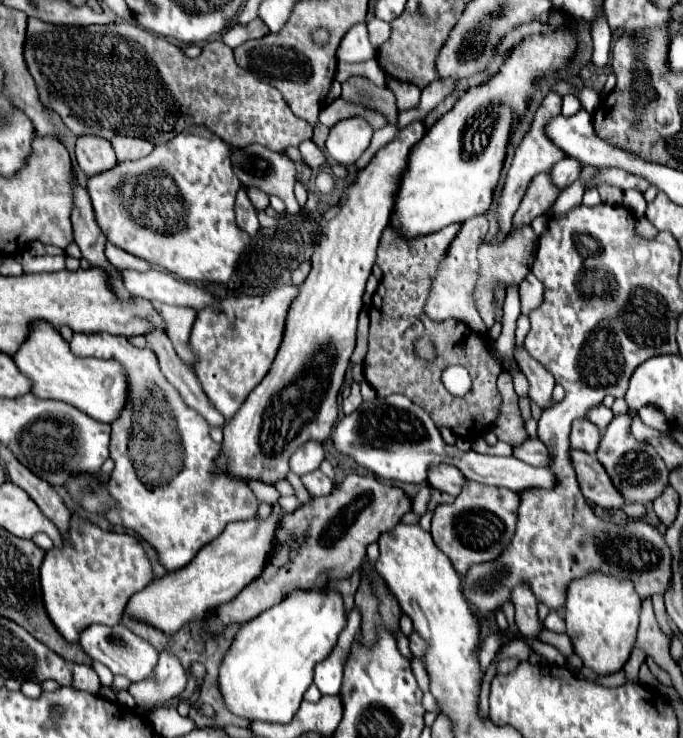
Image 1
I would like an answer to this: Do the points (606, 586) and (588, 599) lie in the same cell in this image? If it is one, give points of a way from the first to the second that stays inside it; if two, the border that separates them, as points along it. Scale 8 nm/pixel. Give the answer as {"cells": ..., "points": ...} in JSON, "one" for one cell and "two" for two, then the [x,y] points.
{"cells":"one","points":[[592,590]]}

